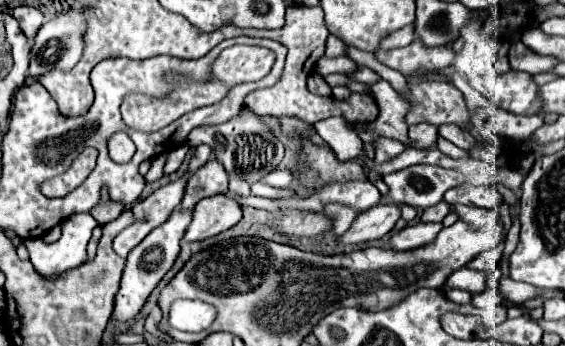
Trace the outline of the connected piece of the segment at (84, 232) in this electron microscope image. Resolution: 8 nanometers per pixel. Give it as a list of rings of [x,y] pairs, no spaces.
[[[88,213],[70,215],[62,223],[62,237],[56,243],[44,243],[42,239],[26,239],[24,245],[30,251],[30,261],[36,271],[48,279],[78,267],[86,261],[86,245],[90,241],[96,221]]]

